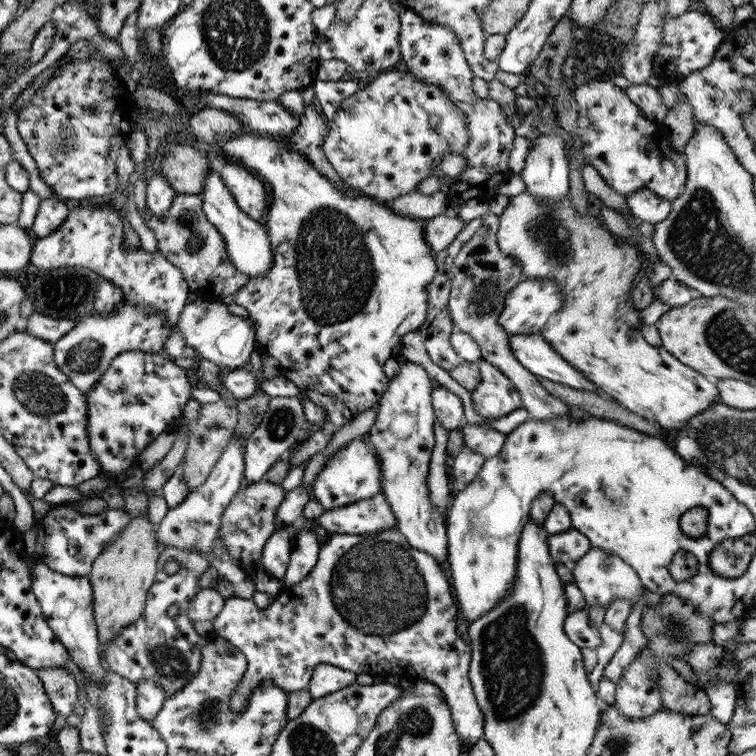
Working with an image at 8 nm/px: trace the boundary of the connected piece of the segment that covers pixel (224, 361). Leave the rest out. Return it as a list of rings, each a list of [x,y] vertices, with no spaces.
[[[200,299],[186,304],[179,315],[175,330],[178,330],[188,347],[193,348],[199,356],[218,364],[220,369],[233,371],[247,367],[252,352],[258,347],[254,324],[230,315],[227,304],[218,301]]]

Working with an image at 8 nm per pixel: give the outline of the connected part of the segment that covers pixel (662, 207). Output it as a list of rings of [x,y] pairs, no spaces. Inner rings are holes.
[[[644,188],[632,192],[630,196],[626,197],[627,205],[630,212],[636,218],[640,218],[644,225],[651,226],[662,222],[671,211],[671,202],[656,196],[652,190]]]

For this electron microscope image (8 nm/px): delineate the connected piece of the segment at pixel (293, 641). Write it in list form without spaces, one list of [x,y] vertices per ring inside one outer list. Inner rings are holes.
[[[397,528],[394,530],[374,532],[374,534],[355,535],[331,533],[328,540],[320,545],[317,563],[308,573],[308,576],[298,584],[284,585],[268,608],[258,608],[252,599],[242,599],[232,596],[226,599],[224,608],[213,620],[213,629],[217,634],[240,649],[242,654],[247,658],[246,673],[244,673],[242,681],[236,685],[236,689],[234,689],[234,693],[230,697],[232,710],[236,712],[236,715],[240,715],[242,710],[242,696],[248,697],[248,694],[252,694],[252,690],[266,679],[274,681],[274,684],[278,685],[280,689],[284,689],[284,692],[287,693],[307,689],[316,666],[322,663],[328,663],[329,665],[339,666],[341,669],[349,670],[356,674],[370,673],[375,677],[396,674],[407,677],[408,679],[426,679],[432,682],[432,684],[440,688],[440,692],[444,695],[444,700],[448,703],[448,708],[451,712],[456,733],[460,736],[463,744],[467,747],[476,744],[476,742],[483,739],[485,717],[482,709],[478,706],[478,702],[476,702],[476,696],[470,682],[471,645],[466,644],[456,631],[458,620],[460,620],[458,618],[459,610],[454,602],[450,586],[451,583],[444,572],[444,568],[428,552],[410,546],[407,538]]]

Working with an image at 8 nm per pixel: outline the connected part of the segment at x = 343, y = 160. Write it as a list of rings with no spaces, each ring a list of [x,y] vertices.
[[[404,66],[382,71],[380,76],[356,94],[344,98],[340,102],[336,118],[329,124],[329,132],[322,144],[328,162],[348,187],[384,203],[418,190],[420,181],[433,175],[436,164],[442,161],[445,153],[462,154],[468,143],[466,116],[456,108],[456,104],[452,104],[448,92],[440,90],[440,86],[416,80]]]

